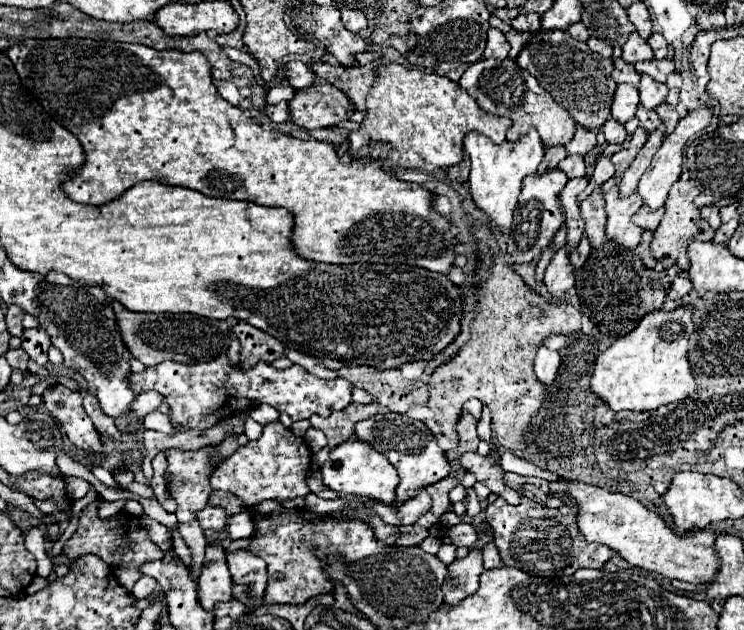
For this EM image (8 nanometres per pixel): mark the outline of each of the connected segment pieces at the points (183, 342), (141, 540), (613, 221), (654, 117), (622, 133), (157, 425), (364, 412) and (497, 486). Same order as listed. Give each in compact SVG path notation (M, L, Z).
M112 302L116 324L120 330L126 348L134 358L138 358L144 366L156 366L164 360L174 360L182 364L210 362L228 350L232 340L232 330L226 322L198 318L192 314L140 314L130 312L122 304Z
M100 500L88 504L80 516L78 516L78 528L76 532L70 536L70 540L66 540L64 546L64 554L76 562L80 556L84 554L94 554L100 556L108 566L116 568L118 572L118 580L124 588L130 588L138 578L140 578L140 566L146 562L154 562L154 560L162 560L164 552L148 538L148 532L144 528L140 528L140 524L136 522L138 516L132 516L128 512L116 512L110 518L100 518L98 516L98 504Z
M614 186L610 192L604 194L606 200L606 212L608 212L608 226L606 236L630 250L634 250L640 242L642 228L632 222L632 216L642 206L642 198L638 194L630 194L626 198L620 196L618 186Z
M642 104L638 106L638 112L636 116L640 118L640 126L646 130L646 132L652 132L654 128L658 128L658 124L662 122L660 116L654 112L654 110L646 110Z
M608 118L604 122L602 130L604 130L604 136L606 136L608 144L622 144L626 140L626 128L624 128L624 124L620 124L614 118Z
M158 410L150 412L150 414L144 418L144 428L148 428L148 430L158 430L158 432L166 432L166 434L174 434L174 432L178 432L178 430L172 428L170 418L168 418L166 414L158 412Z
M350 404L350 408L344 408L342 412L334 412L334 416L328 418L312 416L310 424L326 434L328 448L336 448L340 442L354 436L354 424L378 412L380 412L378 404Z
M466 452L460 458L460 464L468 472L472 472L478 478L478 482L486 484L494 494L502 496L508 504L514 504L514 506L520 504L522 494L504 484L504 470L492 456L480 456L476 452Z

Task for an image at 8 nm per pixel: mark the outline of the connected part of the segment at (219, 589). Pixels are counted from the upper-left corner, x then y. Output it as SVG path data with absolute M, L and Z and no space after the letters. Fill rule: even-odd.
M208 544L202 572L198 576L198 600L204 610L212 610L216 602L232 598L232 576L226 564L226 550L216 544Z

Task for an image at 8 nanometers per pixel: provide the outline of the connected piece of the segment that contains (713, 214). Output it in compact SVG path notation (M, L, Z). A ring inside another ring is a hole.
M712 206L712 208L702 208L700 212L702 212L702 218L706 218L706 222L708 222L714 230L722 224L722 222L720 222L720 214L718 214L718 212L720 212L718 208L714 208L714 206Z

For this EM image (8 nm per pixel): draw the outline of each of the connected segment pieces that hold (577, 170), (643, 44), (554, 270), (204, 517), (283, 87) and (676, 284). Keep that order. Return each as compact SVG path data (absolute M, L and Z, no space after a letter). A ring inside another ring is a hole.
M566 156L558 168L562 172L568 174L568 178L578 178L578 176L584 176L586 174L586 166L584 166L584 156Z
M632 32L630 38L626 40L626 44L622 46L622 58L628 64L636 64L640 60L652 60L654 58L654 52L648 46L648 42L644 38L640 38L638 32Z
M562 246L554 252L544 272L544 284L554 298L562 298L574 286L574 268L568 260L568 248Z
M206 504L200 512L198 512L198 522L200 526L206 530L206 528L214 528L214 530L224 530L226 526L226 510L220 508L220 506L212 506L212 504Z
M280 84L280 86L274 86L268 90L266 94L266 104L278 104L282 100L290 100L294 96L294 88L290 88L288 84Z
M684 270L684 272L680 272L680 274L676 276L676 280L672 282L672 288L670 288L670 292L668 292L668 298L680 300L680 298L686 296L690 290L692 290L692 284L690 284L690 280L688 280L688 272Z

